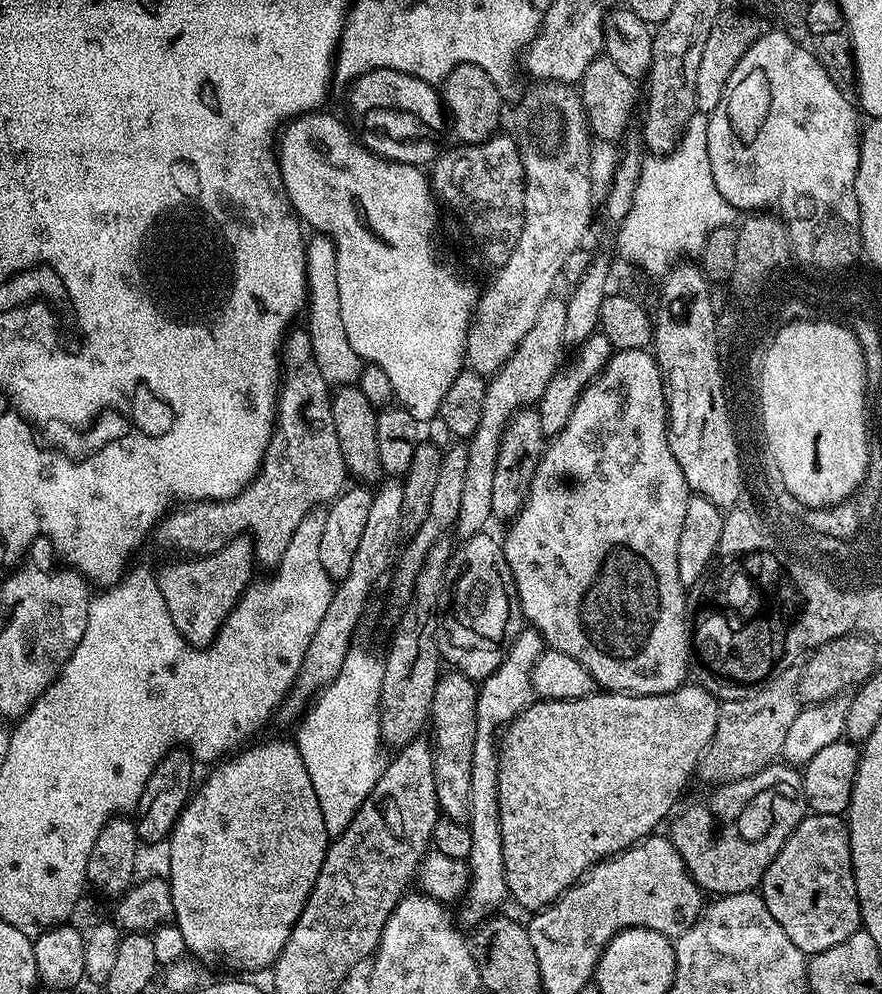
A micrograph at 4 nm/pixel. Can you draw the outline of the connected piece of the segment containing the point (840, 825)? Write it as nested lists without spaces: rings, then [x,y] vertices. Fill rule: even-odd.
[[[817,812],[805,815],[790,838],[786,838],[782,850],[778,850],[774,862],[770,862],[764,879],[760,881],[759,891],[766,902],[766,910],[774,914],[774,919],[778,921],[778,926],[782,926],[782,930],[786,930],[790,942],[794,942],[794,946],[798,946],[798,950],[805,954],[830,950],[830,946],[838,946],[838,942],[846,942],[850,934],[861,931],[860,903],[854,882],[847,819]]]

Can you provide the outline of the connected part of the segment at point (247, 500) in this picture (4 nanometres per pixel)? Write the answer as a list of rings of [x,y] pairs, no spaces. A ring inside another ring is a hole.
[[[293,327],[285,336],[280,362],[282,375],[276,398],[276,426],[272,430],[268,448],[264,451],[264,463],[260,465],[256,477],[229,500],[198,500],[173,507],[158,525],[158,536],[160,532],[162,543],[172,548],[181,548],[184,554],[207,554],[222,550],[236,536],[252,528],[250,537],[255,548],[255,559],[261,565],[275,566],[280,563],[286,546],[290,546],[290,538],[294,538],[298,522],[302,522],[302,518],[306,518],[317,506],[327,505],[344,491],[349,479],[348,467],[342,458],[338,434],[334,430],[330,386],[314,362],[310,334],[303,327]]]

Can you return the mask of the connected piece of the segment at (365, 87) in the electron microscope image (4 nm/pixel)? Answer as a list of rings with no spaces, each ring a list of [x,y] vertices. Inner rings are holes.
[[[379,68],[351,81],[349,88],[350,124],[364,147],[403,164],[428,166],[435,161],[438,147],[431,136],[446,128],[446,109],[441,93],[433,85],[398,70]]]

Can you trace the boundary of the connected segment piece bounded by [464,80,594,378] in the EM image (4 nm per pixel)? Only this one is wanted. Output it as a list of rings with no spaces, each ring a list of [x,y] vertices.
[[[545,80],[536,82],[532,89],[525,94],[520,100],[520,105],[516,108],[516,132],[514,131],[514,139],[520,157],[522,158],[522,166],[524,167],[524,221],[522,222],[522,238],[518,238],[518,246],[514,246],[514,254],[510,254],[510,258],[506,263],[499,265],[496,277],[488,284],[485,292],[479,293],[476,301],[476,310],[472,317],[472,324],[468,328],[468,344],[464,348],[464,358],[467,367],[471,371],[477,372],[479,376],[490,378],[497,372],[501,366],[510,358],[510,354],[514,354],[514,350],[518,348],[518,342],[522,342],[522,338],[526,338],[527,331],[530,326],[534,326],[534,318],[538,318],[538,310],[542,310],[542,302],[546,302],[548,297],[553,295],[556,279],[560,276],[560,271],[565,271],[569,258],[575,254],[576,249],[585,243],[584,235],[588,232],[588,223],[592,220],[592,191],[594,185],[590,175],[590,157],[594,151],[593,145],[588,145],[590,141],[590,129],[588,119],[584,113],[584,107],[580,101],[579,91],[571,84],[561,84],[559,80]]]

